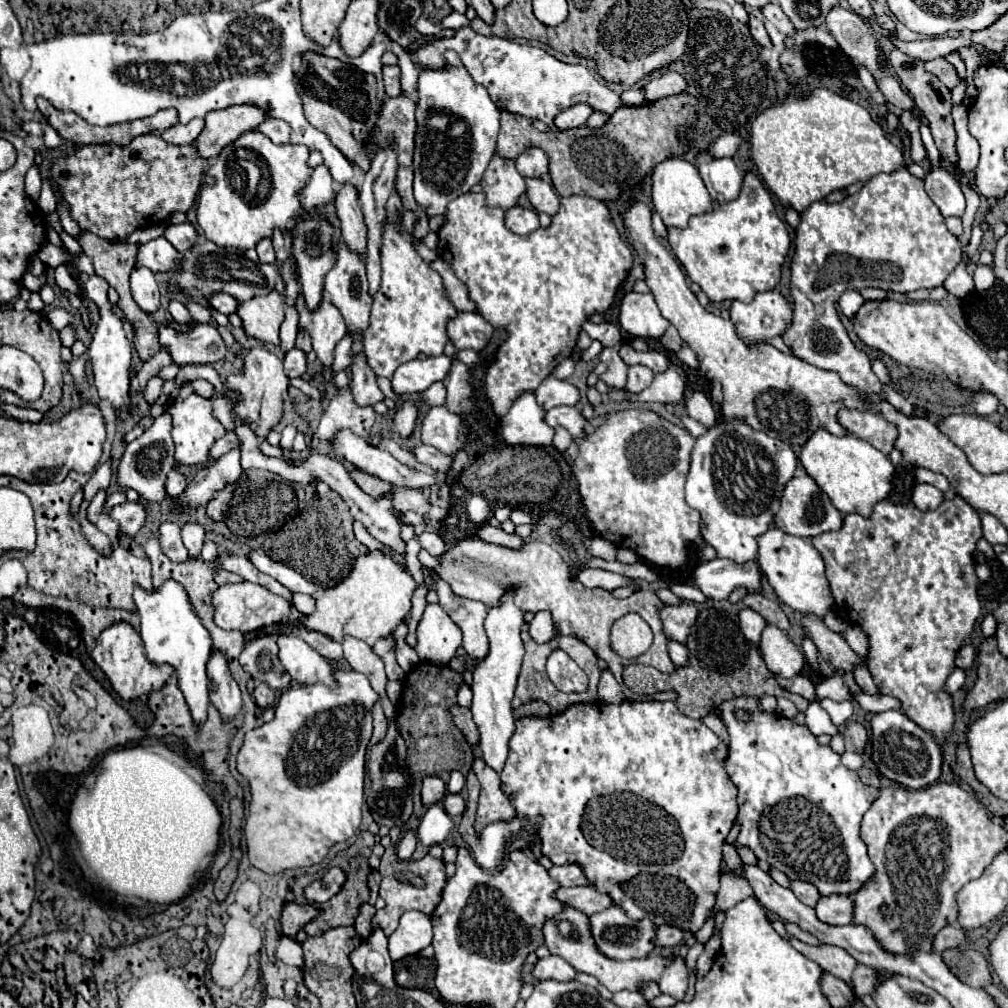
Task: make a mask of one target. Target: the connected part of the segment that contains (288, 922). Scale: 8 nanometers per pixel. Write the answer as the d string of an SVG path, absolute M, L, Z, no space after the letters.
M295 902L285 904L283 918L281 918L283 934L289 936L289 938L295 938L295 934L315 916L317 916L317 908L311 906L311 904L305 904L305 906L299 906Z

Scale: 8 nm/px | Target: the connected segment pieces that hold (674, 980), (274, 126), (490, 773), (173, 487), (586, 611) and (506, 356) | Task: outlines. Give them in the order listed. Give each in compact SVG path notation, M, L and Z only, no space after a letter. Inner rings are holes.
M675 954L671 960L671 966L667 966L667 970L663 970L659 988L663 994L671 994L677 1000L683 998L683 994L687 990L687 970L685 970L685 960L679 954Z
M267 118L265 122L261 122L257 126L259 132L263 132L265 136L271 138L271 142L275 144L289 144L291 142L291 126L283 120L275 120L275 118Z
M481 758L473 760L473 772L481 782L481 796L479 796L479 810L475 830L481 832L487 824L493 822L509 822L515 818L515 810L509 804L507 796L501 792L501 780L495 770L491 770Z
M171 470L171 474L169 474L169 478L167 478L167 494L171 496L171 498L177 498L183 490L185 490L185 478L183 478L183 474L179 474L177 470Z
M536 528L524 541L519 550L511 550L511 548L505 548L505 546L495 546L495 544L489 544L489 542L483 542L477 536L461 538L453 546L447 548L447 554L439 556L439 564L433 568L433 572L439 578L443 578L453 588L455 594L459 594L463 598L481 600L487 606L497 606L501 594L511 584L517 584L519 590L515 594L515 604L523 612L549 610L553 614L555 626L559 628L559 634L567 634L567 636L575 636L575 638L583 640L597 656L601 656L611 666L611 672L615 674L617 682L621 684L627 700L675 702L677 699L675 691L656 693L652 696L633 694L627 686L623 686L623 680L621 680L623 666L627 666L631 662L649 664L649 666L659 668L661 672L673 672L675 670L675 664L669 660L669 654L667 654L667 636L661 628L661 620L659 620L659 614L657 614L661 600L653 592L647 592L647 590L635 590L629 598L615 598L605 588L587 588L573 576L571 566L563 560L563 556L555 548L536 540ZM629 612L637 612L637 614L643 616L643 620L647 624L653 624L653 634L655 634L651 648L645 654L631 658L631 660L621 658L611 648L611 640L609 640L613 622L619 616L629 614Z
M467 192L459 198L455 198L449 206L447 206L447 212L445 212L445 224L441 226L441 230L437 232L439 234L439 246L437 246L437 254L449 262L457 274L457 278L469 288L469 298L475 302L477 306L477 312L493 326L493 328L505 328L507 330L507 338L503 340L503 344L497 348L497 354L493 358L493 362L487 366L485 370L485 376L483 376L483 396L485 400L489 402L493 414L497 418L503 418L507 414L507 410L511 408L511 402L515 402L515 398L519 398L519 394L527 392L527 390L533 390L537 388L553 370L555 366L559 366L563 360L567 360L573 350L575 350L575 344L577 344L577 338L579 338L579 332L583 330L581 324L585 320L589 320L593 314L603 314L611 308L613 300L615 300L615 292L619 288L619 284L627 278L629 270L631 270L631 264L633 264L633 252L631 252L631 246L627 244L625 238L621 238L621 234L617 232L613 220L611 220L611 214L607 210L607 206L601 202L601 200L595 200L591 196L569 196L569 228L539 228L527 236L519 236L519 234L513 234L509 232L505 226L503 226L503 210L499 208L487 208L485 206L485 196L483 192Z

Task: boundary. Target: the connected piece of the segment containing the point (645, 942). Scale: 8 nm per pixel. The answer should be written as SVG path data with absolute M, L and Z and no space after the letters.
M617 906L591 914L589 924L597 950L611 960L645 958L655 948L655 926L647 918L641 922L627 918Z

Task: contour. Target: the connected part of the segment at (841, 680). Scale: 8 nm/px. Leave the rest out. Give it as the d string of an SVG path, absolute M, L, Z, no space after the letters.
M835 670L833 676L825 678L821 684L817 684L817 698L831 698L835 702L843 702L843 700L853 700L849 686L845 682L845 670Z

